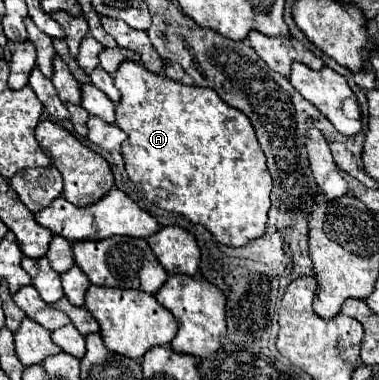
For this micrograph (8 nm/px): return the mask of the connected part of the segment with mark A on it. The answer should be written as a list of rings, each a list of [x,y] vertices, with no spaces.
[[[124,61],[118,67],[114,85],[122,93],[122,99],[116,105],[116,125],[128,135],[122,143],[126,173],[146,199],[160,209],[178,213],[188,221],[202,225],[222,245],[244,247],[262,237],[270,209],[272,177],[248,117],[226,105],[216,91],[208,87],[182,85],[150,73],[144,65],[134,61]]]

